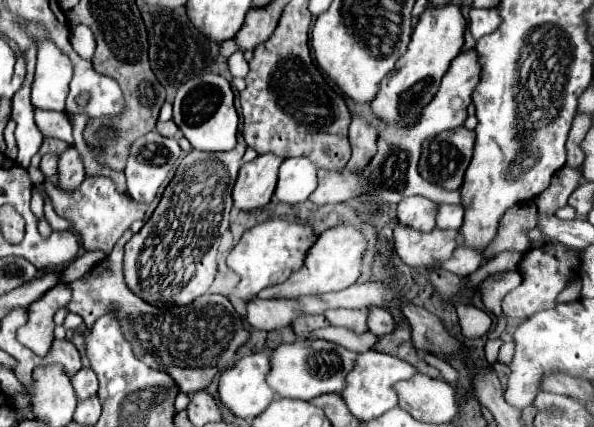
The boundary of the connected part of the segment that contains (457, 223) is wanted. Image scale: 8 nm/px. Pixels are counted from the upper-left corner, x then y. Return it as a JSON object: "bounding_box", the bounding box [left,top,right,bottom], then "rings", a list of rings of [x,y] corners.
{"bounding_box":[436,205,464,229],"rings":[[[438,205],[436,227],[440,229],[460,229],[464,209],[460,205]]]}

